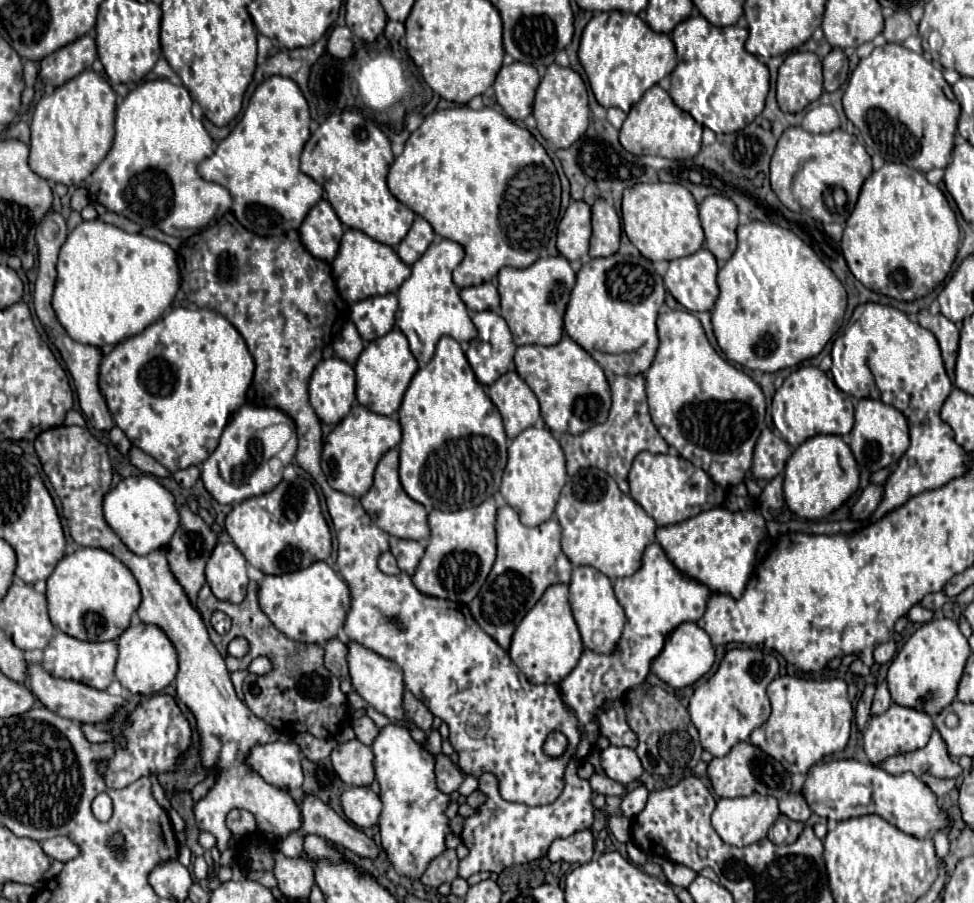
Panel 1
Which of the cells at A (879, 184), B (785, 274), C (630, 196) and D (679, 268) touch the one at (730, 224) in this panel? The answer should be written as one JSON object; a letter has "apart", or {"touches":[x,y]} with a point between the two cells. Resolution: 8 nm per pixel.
{"A":"apart","B":{"touches":[735,247]},"C":{"touches":[701,225]},"D":{"touches":[712,254]}}

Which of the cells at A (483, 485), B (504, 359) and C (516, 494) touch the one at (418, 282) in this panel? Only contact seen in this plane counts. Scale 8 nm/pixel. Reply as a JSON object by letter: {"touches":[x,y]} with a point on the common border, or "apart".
{"A":{"touches":[437,343]},"B":{"touches":[475,328]},"C":"apart"}

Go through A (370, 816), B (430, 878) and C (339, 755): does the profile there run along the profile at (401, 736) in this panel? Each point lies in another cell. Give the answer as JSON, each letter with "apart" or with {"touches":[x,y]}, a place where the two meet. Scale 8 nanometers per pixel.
{"A":{"touches":[382,807]},"B":{"touches":[430,862]},"C":{"touches":[372,762]}}

